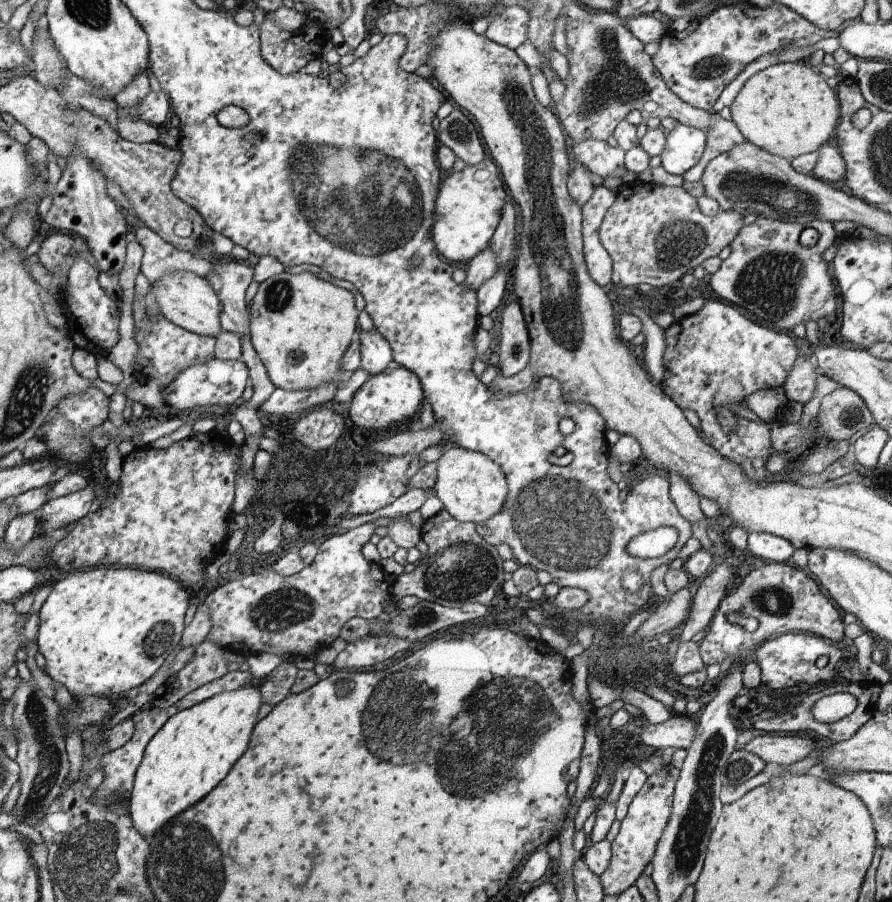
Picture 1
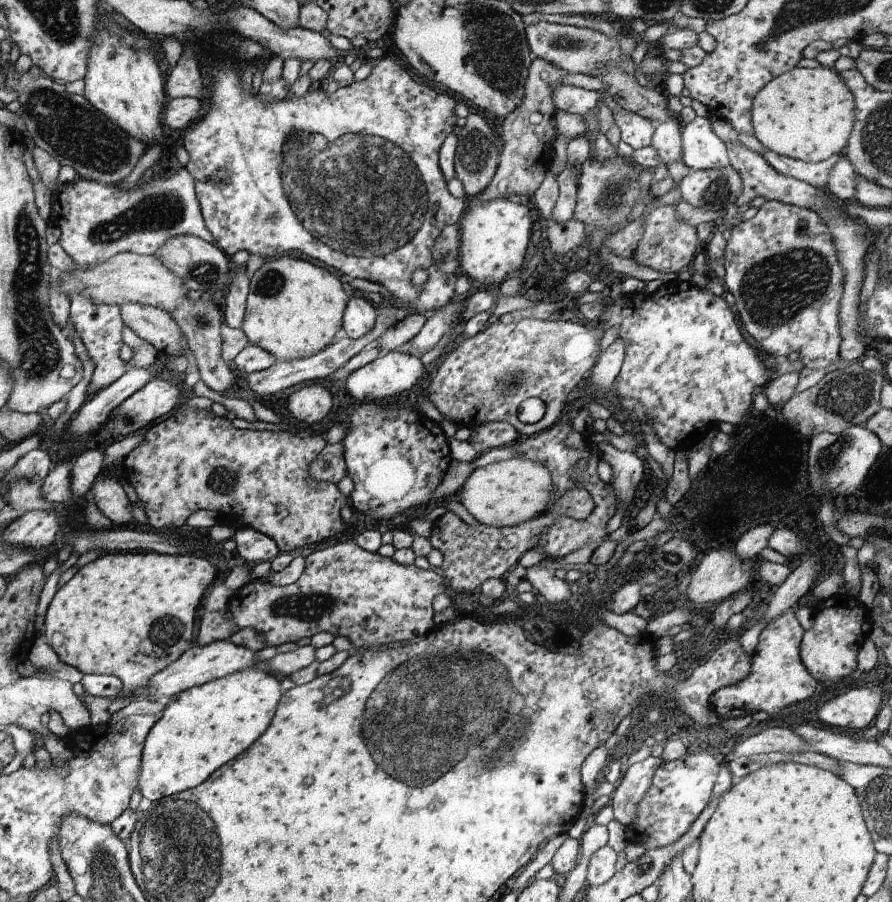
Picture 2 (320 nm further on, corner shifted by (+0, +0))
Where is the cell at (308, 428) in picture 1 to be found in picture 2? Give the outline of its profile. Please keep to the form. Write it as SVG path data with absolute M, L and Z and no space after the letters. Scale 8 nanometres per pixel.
M310 384L288 397L288 410L298 420L320 422L332 410L332 394L320 384Z

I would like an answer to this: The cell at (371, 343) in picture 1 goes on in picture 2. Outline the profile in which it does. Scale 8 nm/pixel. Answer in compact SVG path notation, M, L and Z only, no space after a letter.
M351 290L351 300L346 306L341 333L351 339L359 339L372 330L377 312L374 304L357 290Z

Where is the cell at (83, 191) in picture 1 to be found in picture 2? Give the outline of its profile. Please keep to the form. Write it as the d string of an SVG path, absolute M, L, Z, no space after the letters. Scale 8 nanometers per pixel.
M128 302L121 309L127 327L152 344L158 353L180 357L189 347L183 330L168 311Z

